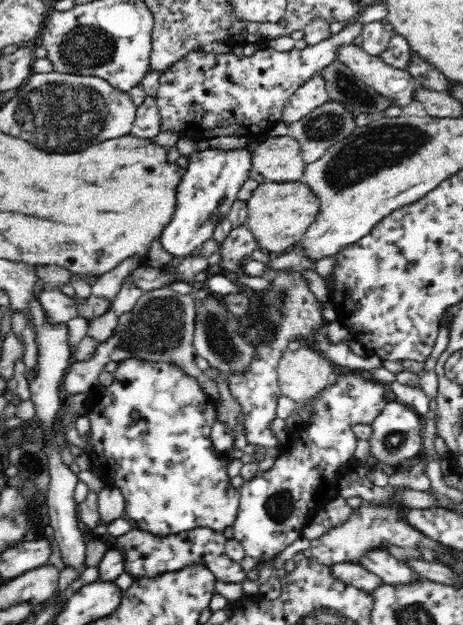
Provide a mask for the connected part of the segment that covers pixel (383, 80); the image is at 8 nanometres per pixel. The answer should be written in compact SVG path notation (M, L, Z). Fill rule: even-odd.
M341 43L334 52L334 62L346 66L354 76L374 87L378 93L390 97L395 106L404 107L413 100L419 84L409 72L393 68L380 57L370 55L362 44Z

